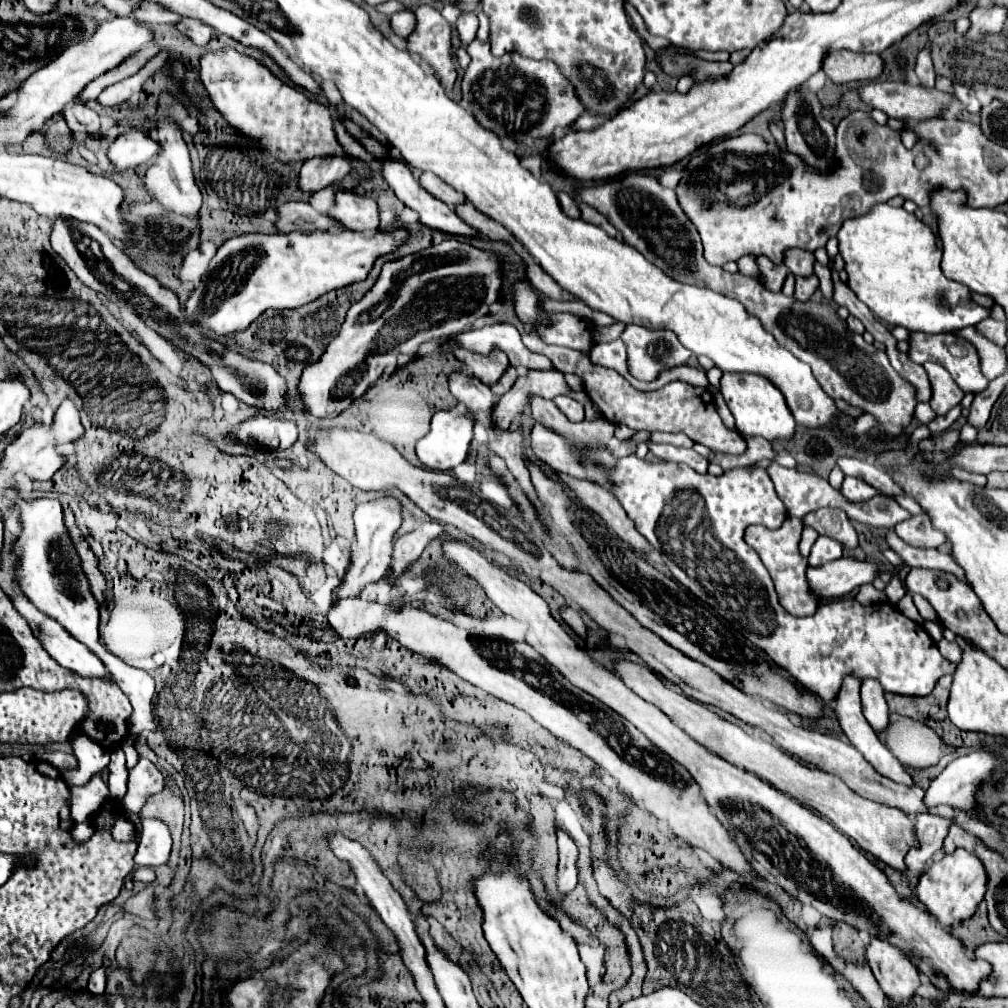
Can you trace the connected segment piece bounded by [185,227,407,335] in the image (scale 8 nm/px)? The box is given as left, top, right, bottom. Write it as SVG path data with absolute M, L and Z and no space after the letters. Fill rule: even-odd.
M399 227L395 229L393 233L375 233L373 237L365 237L361 233L355 233L355 231L315 231L315 233L299 233L299 231L293 231L293 233L287 233L287 235L239 235L239 237L233 237L233 239L227 239L215 253L215 257L211 259L209 263L209 269L205 271L203 279L199 281L199 285L193 289L189 301L185 303L185 309L187 309L187 317L191 323L203 327L203 329L211 329L215 331L217 335L231 335L231 333L237 333L237 331L243 331L247 329L263 311L267 309L291 309L291 307L301 307L305 303L311 303L315 301L317 297L321 297L323 293L327 291L333 291L333 289L339 289L339 287L345 287L345 285L351 285L351 283L357 283L357 281L363 281L367 277L367 273L371 271L375 259L379 255L385 255L385 253L391 253L393 249L397 249L401 245L401 241L407 237L407 229L405 227Z

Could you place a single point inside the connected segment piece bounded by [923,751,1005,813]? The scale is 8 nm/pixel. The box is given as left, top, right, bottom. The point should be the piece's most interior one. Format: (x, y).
(957, 786)

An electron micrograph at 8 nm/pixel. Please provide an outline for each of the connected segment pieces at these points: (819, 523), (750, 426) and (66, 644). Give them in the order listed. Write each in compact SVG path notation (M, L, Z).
M819 509L819 511L809 513L803 519L803 523L811 525L819 535L829 535L831 539L837 539L839 543L843 543L849 549L853 549L857 545L855 529L843 511Z
M723 373L721 377L721 393L735 417L737 429L743 435L761 435L769 441L787 439L795 433L795 419L787 403L783 401L783 393L763 375L747 375L747 373Z
M45 617L45 621L39 625L41 643L47 649L47 653L59 661L63 667L75 671L83 677L99 677L109 679L109 671L99 661L95 653L91 653L83 643L73 639L59 623Z

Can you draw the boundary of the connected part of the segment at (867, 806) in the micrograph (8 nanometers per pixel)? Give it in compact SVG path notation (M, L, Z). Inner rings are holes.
M621 659L621 661L615 661L611 665L611 669L615 671L615 675L619 675L619 679L623 679L623 683L633 693L637 693L647 703L659 707L665 715L671 717L671 721L675 725L679 725L679 729L683 729L687 735L691 735L691 739L695 739L709 751L717 753L719 757L727 759L735 767L759 775L761 779L765 779L773 787L777 787L779 791L795 797L805 807L827 817L831 821L831 825L837 827L849 839L853 839L859 845L859 849L869 851L871 855L875 855L877 859L881 859L883 863L887 863L899 871L905 869L903 859L905 859L907 851L911 849L911 843L915 843L913 823L909 821L909 817L905 813L901 813L895 807L887 807L885 803L875 803L875 801L863 799L861 795L855 795L855 791L851 791L839 777L833 777L825 771L809 769L801 761L795 761L793 757L789 757L777 745L771 745L767 741L747 735L739 725L733 725L733 723L721 719L717 713L709 711L705 705L695 703L695 701L687 699L685 695L679 695L679 693L671 691L669 687L665 687L657 679L657 675L645 665L637 665L637 663Z

